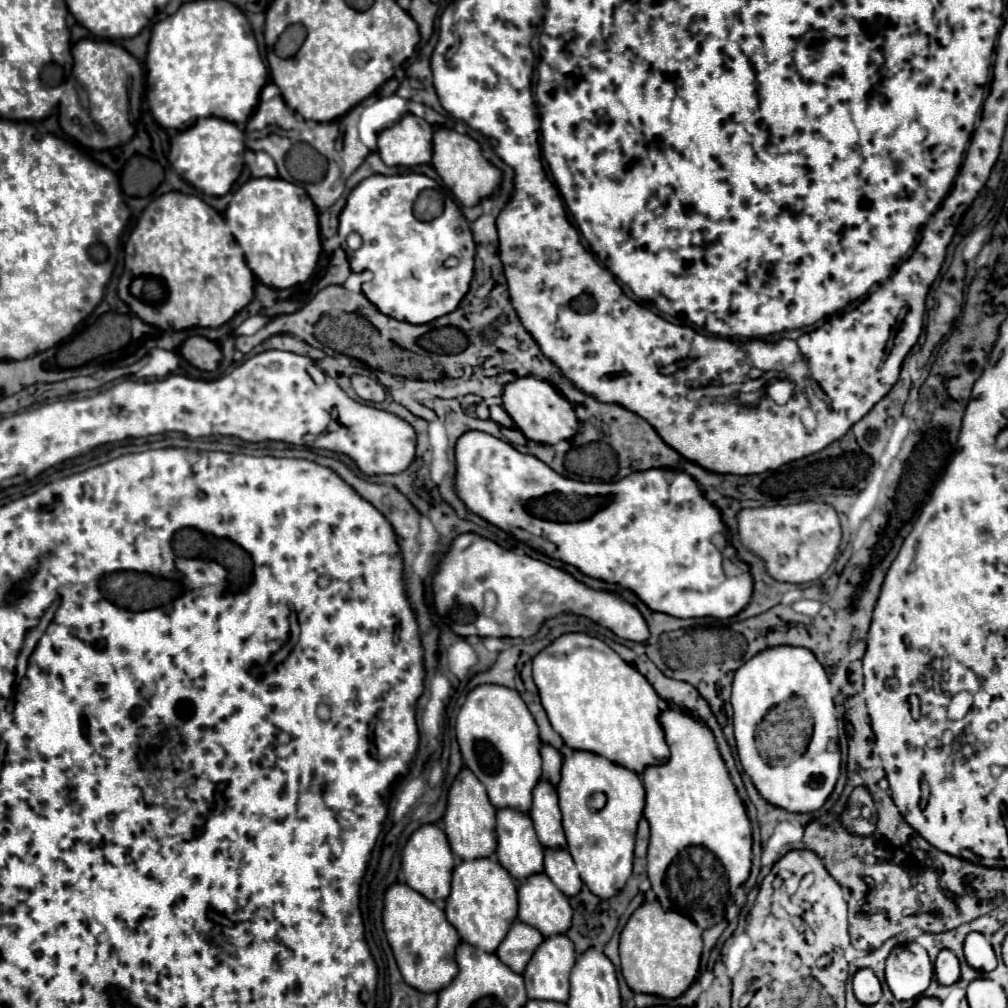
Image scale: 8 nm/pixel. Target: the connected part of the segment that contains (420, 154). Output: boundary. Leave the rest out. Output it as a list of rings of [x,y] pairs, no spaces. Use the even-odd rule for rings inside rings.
[[[407,113],[399,123],[379,135],[379,155],[389,167],[415,167],[431,161],[433,155],[433,127]]]

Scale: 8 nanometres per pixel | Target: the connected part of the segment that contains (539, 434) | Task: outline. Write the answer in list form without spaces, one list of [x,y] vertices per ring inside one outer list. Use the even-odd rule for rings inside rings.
[[[533,375],[517,377],[513,383],[505,385],[505,389],[503,389],[503,409],[511,415],[517,429],[529,441],[555,445],[561,439],[571,439],[579,429],[579,421],[577,421],[577,415],[575,415],[571,403],[549,381],[537,379]]]

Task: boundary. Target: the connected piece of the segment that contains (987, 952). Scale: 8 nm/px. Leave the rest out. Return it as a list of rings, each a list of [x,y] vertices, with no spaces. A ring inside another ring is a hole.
[[[969,933],[965,939],[965,959],[967,965],[975,971],[993,971],[997,967],[997,959],[989,939],[981,933]]]

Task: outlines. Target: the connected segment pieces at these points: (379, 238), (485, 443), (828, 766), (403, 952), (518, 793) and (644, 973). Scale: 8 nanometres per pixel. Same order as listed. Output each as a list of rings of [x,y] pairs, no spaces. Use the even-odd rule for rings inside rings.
[[[371,175],[349,193],[338,226],[341,239],[353,231],[363,239],[359,249],[347,249],[347,257],[355,273],[365,269],[373,273],[373,279],[363,283],[365,297],[381,313],[415,325],[431,323],[455,311],[469,289],[474,272],[475,241],[469,221],[452,196],[446,198],[443,213],[437,219],[415,219],[413,203],[417,195],[429,187],[437,187],[437,183],[427,175]],[[449,257],[455,257],[459,263],[455,267],[445,267]]]
[[[469,431],[459,439],[455,457],[455,487],[463,503],[485,521],[513,533],[519,541],[525,541],[551,559],[573,565],[589,577],[619,583],[635,591],[647,607],[655,607],[655,611],[681,619],[727,619],[749,605],[753,595],[753,575],[749,565],[737,557],[735,547],[715,547],[713,537],[719,531],[725,531],[721,511],[705,497],[703,489],[689,473],[679,469],[649,469],[635,471],[613,483],[577,481],[557,475],[537,457],[519,453],[509,443],[481,431]]]
[[[789,645],[761,651],[761,655],[755,655],[743,667],[737,669],[737,675],[733,681],[731,705],[733,705],[733,729],[737,755],[743,771],[749,775],[759,795],[773,807],[779,807],[791,813],[819,811],[839,779],[841,753],[835,747],[837,709],[833,703],[833,691],[831,691],[827,673],[823,665],[815,659],[815,655],[809,649],[789,647]],[[791,695],[803,697],[807,703],[807,709],[811,711],[813,737],[809,743],[809,751],[801,759],[795,759],[785,767],[769,767],[761,759],[755,747],[755,729],[757,729],[757,723],[767,715],[771,707],[775,707],[779,701]]]
[[[395,883],[385,893],[383,927],[407,985],[421,993],[439,993],[455,979],[455,949],[459,945],[459,935],[433,901],[425,899],[421,893],[403,883]]]
[[[497,685],[475,687],[467,695],[467,701],[457,715],[455,731],[457,731],[463,763],[485,785],[493,807],[495,809],[513,807],[515,811],[529,813],[529,803],[533,801],[533,787],[541,779],[541,755],[539,755],[541,739],[539,739],[537,723],[529,713],[527,705],[523,703],[523,699],[517,695],[517,691],[509,691],[509,687],[497,687]]]
[[[657,901],[643,903],[621,931],[621,973],[633,993],[675,999],[697,979],[701,961],[701,929],[675,911],[665,911]]]

